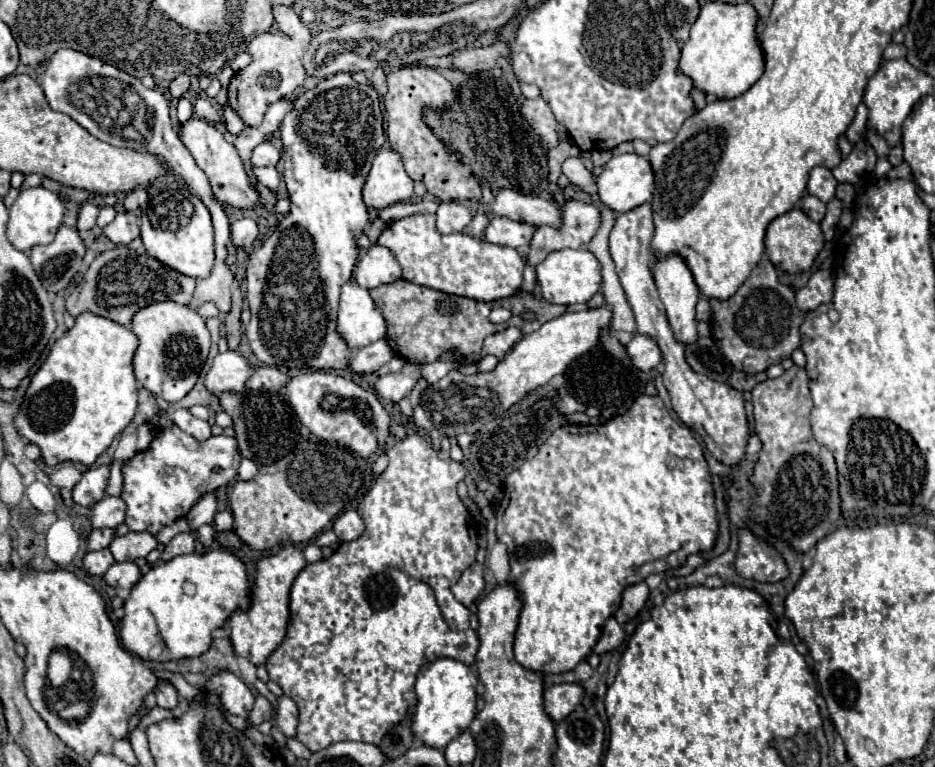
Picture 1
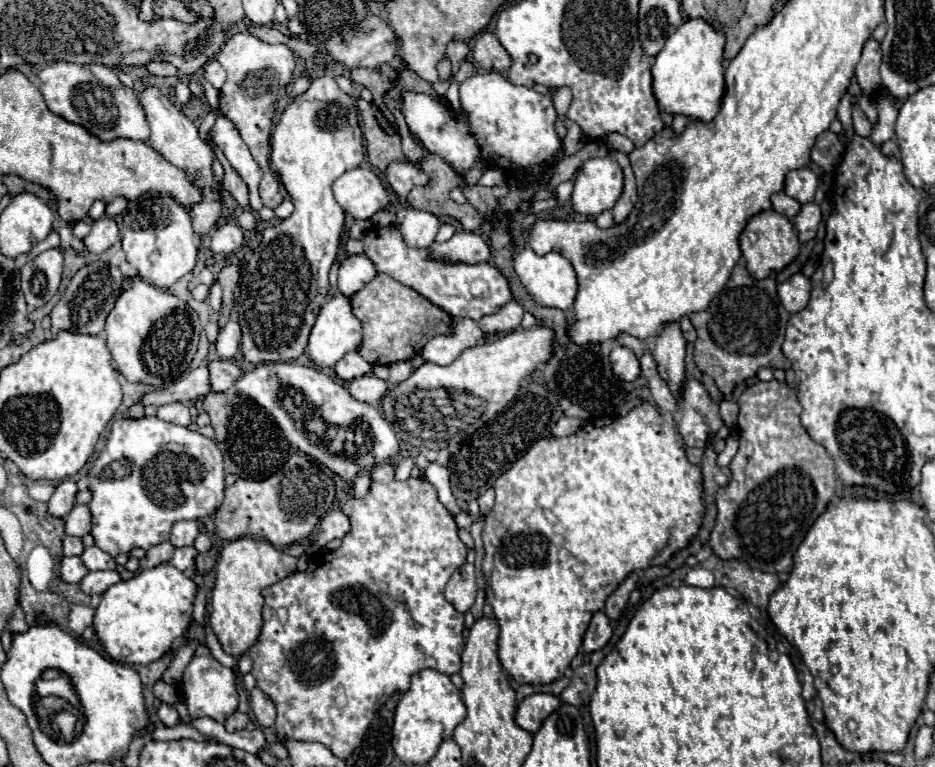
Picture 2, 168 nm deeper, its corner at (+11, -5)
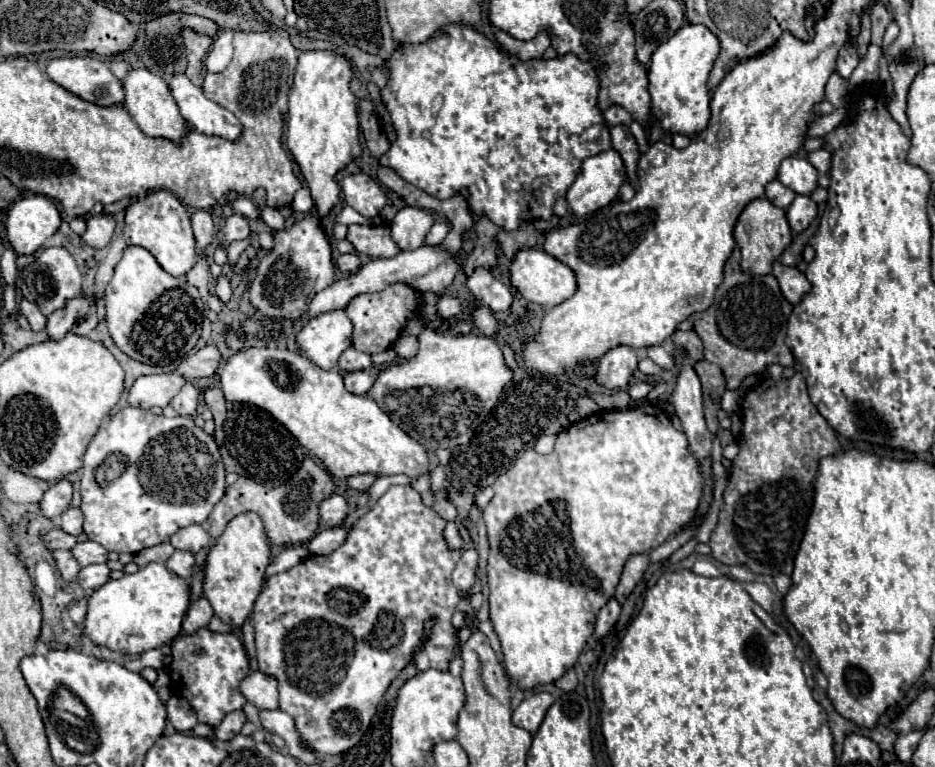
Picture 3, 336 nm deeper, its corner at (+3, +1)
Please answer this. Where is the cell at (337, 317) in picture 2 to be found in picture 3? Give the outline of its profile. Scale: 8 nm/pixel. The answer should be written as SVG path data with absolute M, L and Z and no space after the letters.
M345 308L323 312L307 322L297 334L297 344L323 370L333 370L339 356L351 346L353 322L347 318Z

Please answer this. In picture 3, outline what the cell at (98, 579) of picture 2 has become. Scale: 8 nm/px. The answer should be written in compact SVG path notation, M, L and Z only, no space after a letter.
M91 564L91 566L81 568L77 580L83 586L83 590L97 590L109 580L109 574L111 570L107 564Z

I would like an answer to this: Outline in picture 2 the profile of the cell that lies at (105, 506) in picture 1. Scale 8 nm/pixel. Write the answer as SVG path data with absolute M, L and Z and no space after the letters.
M75 506L67 516L65 516L65 534L67 536L85 536L91 528L91 512L89 508L83 506Z

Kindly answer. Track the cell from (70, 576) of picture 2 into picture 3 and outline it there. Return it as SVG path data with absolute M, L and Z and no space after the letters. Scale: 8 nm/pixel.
M55 550L53 556L55 556L55 560L57 560L57 568L59 568L59 572L61 572L61 578L63 578L65 582L77 580L77 574L79 574L81 566L79 566L77 560L73 558L71 550Z

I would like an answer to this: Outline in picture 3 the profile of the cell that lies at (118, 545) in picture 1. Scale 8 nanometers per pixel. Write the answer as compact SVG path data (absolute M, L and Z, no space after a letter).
M81 542L77 544L73 550L73 556L75 560L81 564L81 566L89 566L89 564L105 564L107 562L107 550L97 544L97 542Z

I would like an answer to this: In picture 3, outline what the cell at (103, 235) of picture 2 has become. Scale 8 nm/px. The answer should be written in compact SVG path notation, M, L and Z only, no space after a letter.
M99 214L99 216L91 216L87 220L87 232L83 234L85 244L89 244L91 248L105 248L113 236L117 222L111 214Z

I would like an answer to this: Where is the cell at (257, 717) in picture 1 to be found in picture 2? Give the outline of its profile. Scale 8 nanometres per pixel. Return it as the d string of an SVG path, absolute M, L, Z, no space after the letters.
M235 712L235 714L231 714L231 716L227 718L225 728L227 728L227 732L237 732L237 730L243 730L243 728L247 726L247 722L249 722L249 716L247 716L247 714Z

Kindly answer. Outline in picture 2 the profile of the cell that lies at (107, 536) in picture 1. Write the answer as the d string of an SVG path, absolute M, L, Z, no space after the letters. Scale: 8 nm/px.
M65 536L63 538L63 554L65 556L79 556L81 552L83 552L81 538L75 538L75 536Z

